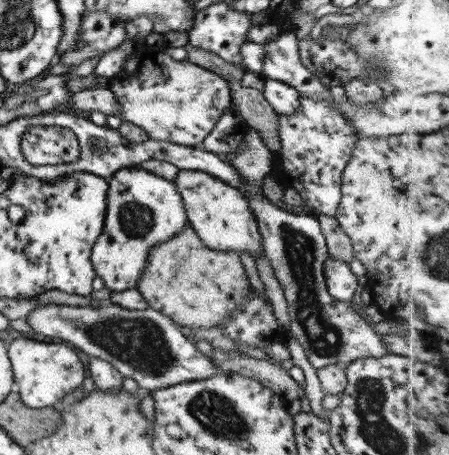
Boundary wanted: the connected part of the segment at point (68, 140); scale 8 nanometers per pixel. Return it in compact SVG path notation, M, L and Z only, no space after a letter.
M29 127L19 141L23 158L37 165L59 165L77 161L79 145L76 135L67 128Z

